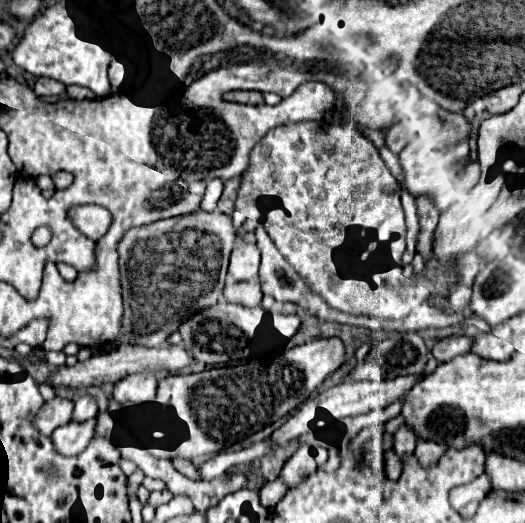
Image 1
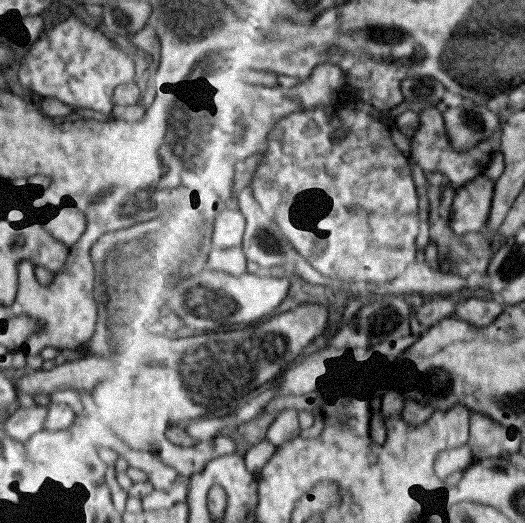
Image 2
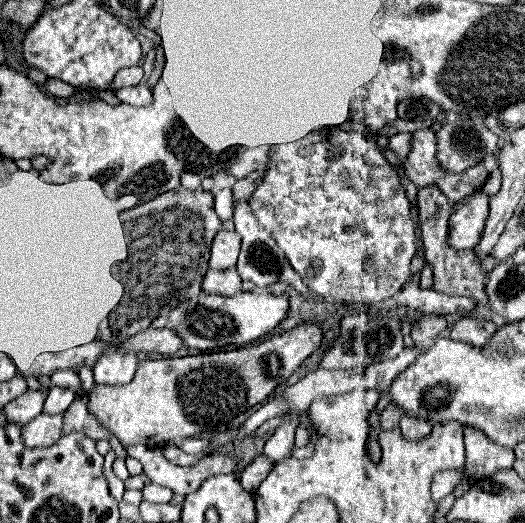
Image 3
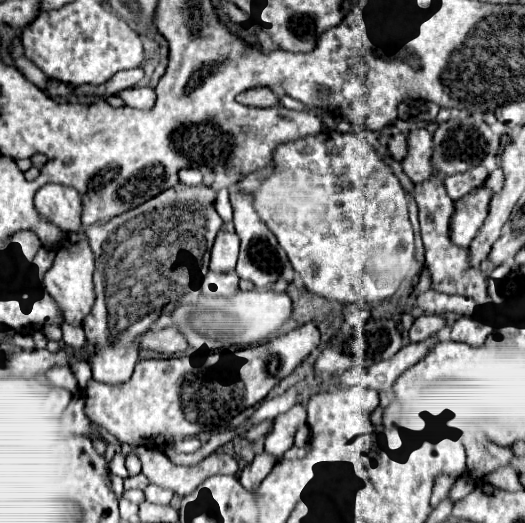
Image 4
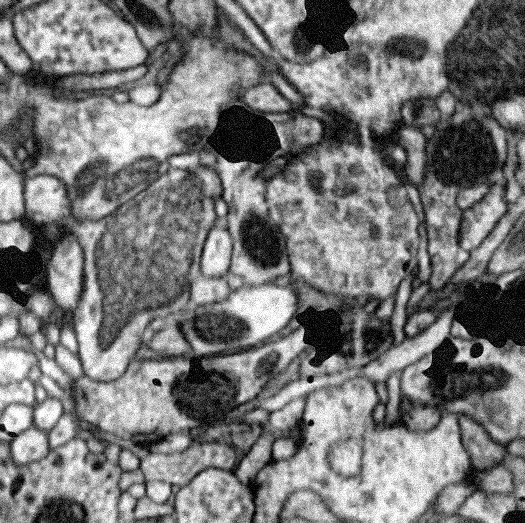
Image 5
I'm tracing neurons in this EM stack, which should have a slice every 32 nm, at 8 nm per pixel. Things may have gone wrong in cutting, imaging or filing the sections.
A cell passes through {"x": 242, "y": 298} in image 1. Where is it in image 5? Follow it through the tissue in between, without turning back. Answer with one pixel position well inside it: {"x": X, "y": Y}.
{"x": 205, "y": 292}

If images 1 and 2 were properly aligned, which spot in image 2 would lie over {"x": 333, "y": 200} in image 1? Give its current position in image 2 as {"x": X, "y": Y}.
{"x": 347, "y": 183}

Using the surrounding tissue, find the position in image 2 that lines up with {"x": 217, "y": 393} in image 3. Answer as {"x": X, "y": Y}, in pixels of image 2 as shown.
{"x": 221, "y": 374}

